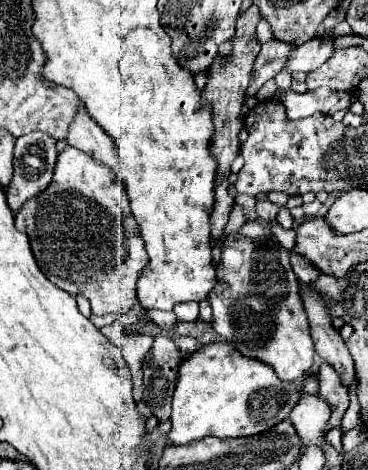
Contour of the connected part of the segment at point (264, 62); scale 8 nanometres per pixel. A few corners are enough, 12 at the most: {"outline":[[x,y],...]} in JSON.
{"outline":[[277,38],[261,46],[249,96],[285,68],[293,46]]}

